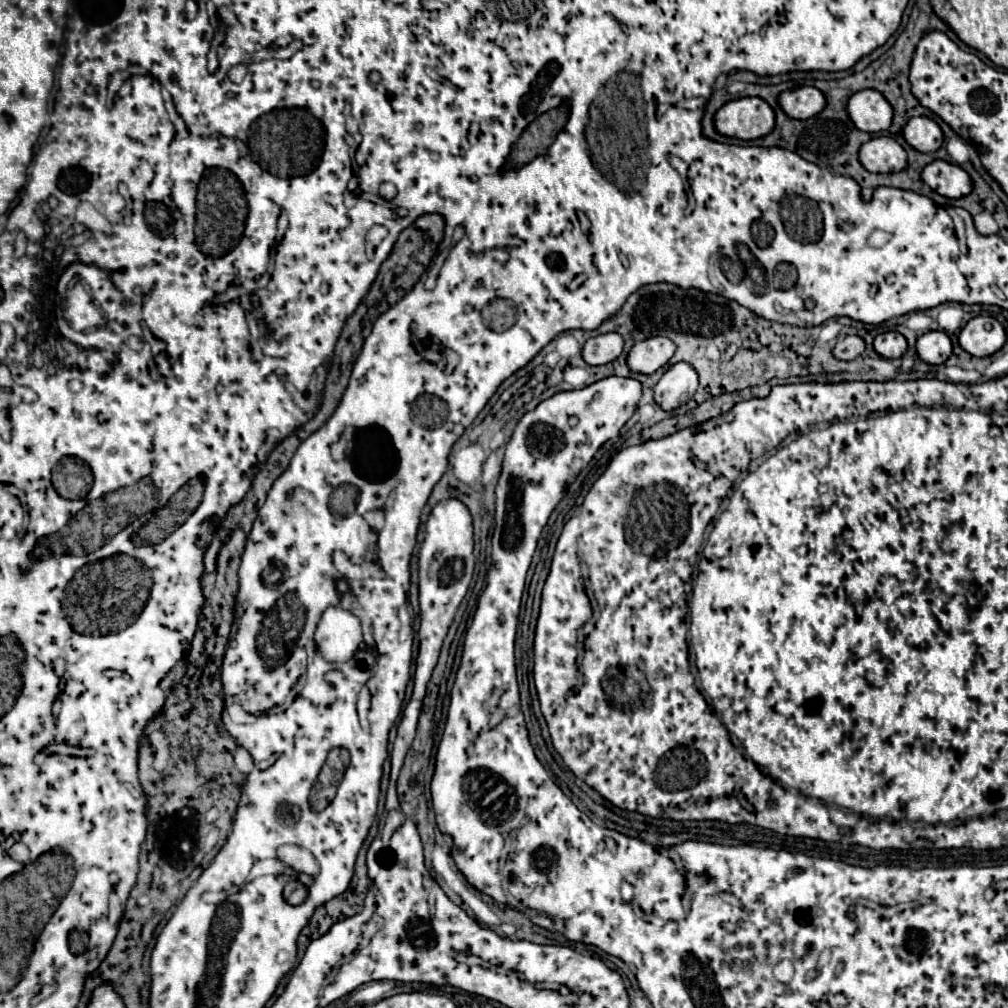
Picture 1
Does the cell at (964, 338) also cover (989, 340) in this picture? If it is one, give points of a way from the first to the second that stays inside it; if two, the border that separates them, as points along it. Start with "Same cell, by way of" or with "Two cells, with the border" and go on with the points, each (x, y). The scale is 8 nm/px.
Same cell, by way of (974, 349)

